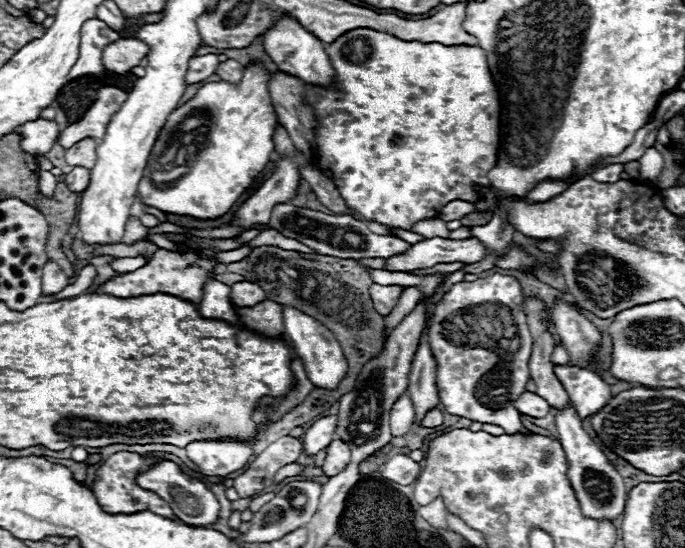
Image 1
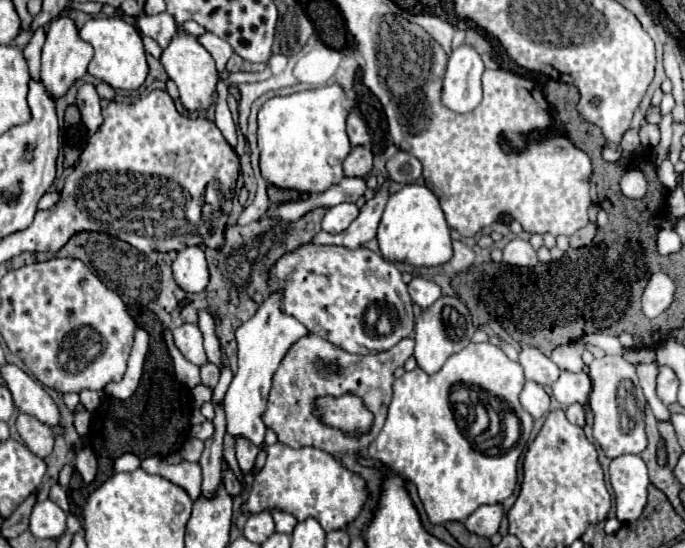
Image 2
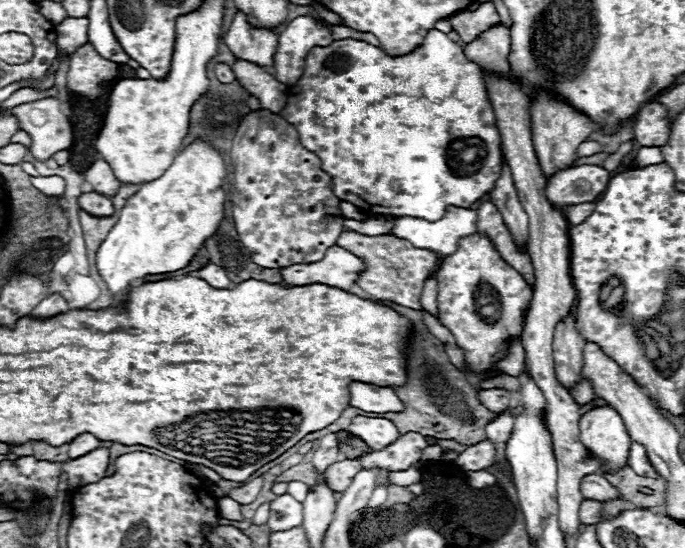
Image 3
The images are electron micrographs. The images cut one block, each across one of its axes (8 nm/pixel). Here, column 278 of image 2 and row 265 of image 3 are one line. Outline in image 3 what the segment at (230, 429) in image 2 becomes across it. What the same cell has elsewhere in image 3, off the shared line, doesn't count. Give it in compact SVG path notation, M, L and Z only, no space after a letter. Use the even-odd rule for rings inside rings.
M340 246L326 250L324 258L314 264L294 264L280 268L284 286L306 286L306 284L326 284L340 290L350 290L364 270L364 262Z

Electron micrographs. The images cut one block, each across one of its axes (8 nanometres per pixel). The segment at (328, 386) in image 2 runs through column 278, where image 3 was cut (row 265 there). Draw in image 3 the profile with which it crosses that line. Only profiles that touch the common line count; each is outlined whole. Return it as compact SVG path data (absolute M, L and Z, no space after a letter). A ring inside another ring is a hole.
M354 230L342 232L342 236L336 242L344 250L350 250L352 254L358 254L358 258L364 260L366 270L360 274L356 284L374 300L390 300L400 306L408 306L414 310L420 310L420 296L426 278L432 272L438 272L442 262L436 252L426 248L416 248L408 240L396 238L392 234L382 236L364 236Z

